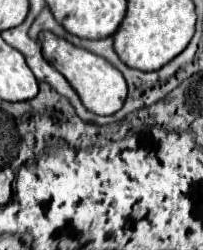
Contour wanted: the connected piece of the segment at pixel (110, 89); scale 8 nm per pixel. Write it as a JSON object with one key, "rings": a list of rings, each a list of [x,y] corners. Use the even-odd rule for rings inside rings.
{"rings":[[[41,31],[39,33],[39,43],[43,49],[43,57],[57,67],[57,71],[69,79],[71,87],[77,91],[77,95],[83,99],[83,105],[97,115],[113,115],[115,111],[119,111],[125,103],[127,97],[127,83],[123,81],[123,75],[119,75],[119,71],[115,71],[115,67],[105,61],[103,57],[75,47],[69,41],[53,35],[51,31]]]}

